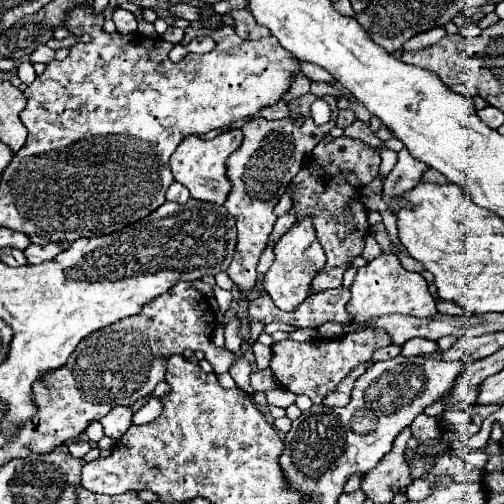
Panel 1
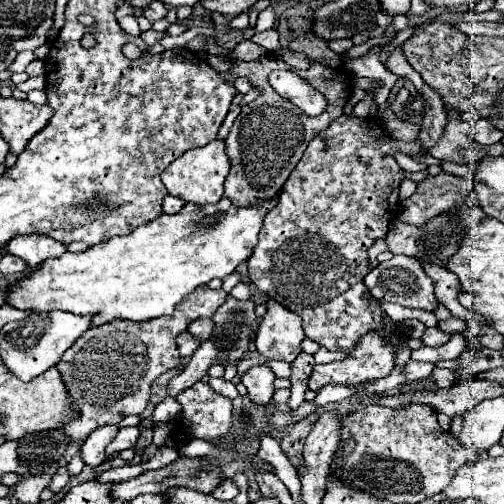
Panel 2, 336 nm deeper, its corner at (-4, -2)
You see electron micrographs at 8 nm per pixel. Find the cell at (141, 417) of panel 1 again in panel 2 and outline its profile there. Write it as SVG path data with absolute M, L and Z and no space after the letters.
M124 427L118 431L118 435L114 437L114 441L106 447L106 459L112 459L114 453L120 453L124 449L130 449L132 445L136 445L138 439L138 427Z

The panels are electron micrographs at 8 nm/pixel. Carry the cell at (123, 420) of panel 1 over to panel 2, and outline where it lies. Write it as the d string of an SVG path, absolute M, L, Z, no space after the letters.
M108 425L104 429L94 429L88 435L88 439L80 445L80 457L82 457L84 465L96 467L96 465L104 463L104 449L116 437L116 433L118 433L116 425Z

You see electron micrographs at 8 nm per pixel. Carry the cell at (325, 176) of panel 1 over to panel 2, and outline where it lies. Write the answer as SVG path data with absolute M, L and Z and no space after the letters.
M342 115L338 117L336 121L332 121L332 125L328 129L324 129L324 133L316 135L300 163L296 165L296 169L292 171L292 175L288 177L282 193L280 193L280 199L278 199L278 205L268 213L268 217L264 219L264 227L260 231L260 243L256 245L252 257L248 259L248 275L250 275L250 281L262 291L266 293L268 297L272 297L274 301L280 301L286 309L298 313L302 317L302 327L304 327L304 333L308 339L316 341L318 345L330 349L330 351L342 351L342 353L352 353L356 349L356 345L360 343L360 339L366 335L366 333L374 333L374 331L380 331L384 329L386 321L386 313L382 311L382 305L374 299L364 299L364 295L368 293L368 287L364 285L364 277L366 273L370 271L370 259L366 255L368 247L376 241L376 239L382 239L386 237L386 233L390 231L390 225L398 219L398 209L400 209L400 201L398 201L398 187L400 183L404 181L404 169L400 169L400 165L396 163L396 153L404 153L404 155L426 155L420 141L402 141L402 139L394 139L392 135L386 135L384 131L380 131L380 127L372 127L366 119L360 119L360 117L354 117L354 115Z

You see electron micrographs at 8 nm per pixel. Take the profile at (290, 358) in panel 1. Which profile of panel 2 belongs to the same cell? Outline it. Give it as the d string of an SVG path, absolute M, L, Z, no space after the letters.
M368 333L362 337L356 351L344 361L332 361L326 365L314 365L308 387L320 391L326 383L356 385L390 375L394 369L392 347L382 339L380 333Z

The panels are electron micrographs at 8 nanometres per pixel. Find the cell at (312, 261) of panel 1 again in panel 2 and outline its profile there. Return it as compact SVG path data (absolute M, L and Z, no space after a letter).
M268 301L268 311L260 321L256 333L256 349L260 355L268 359L282 359L292 363L304 341L302 321L296 313L284 309L278 301Z

